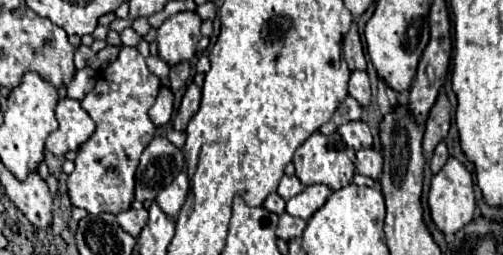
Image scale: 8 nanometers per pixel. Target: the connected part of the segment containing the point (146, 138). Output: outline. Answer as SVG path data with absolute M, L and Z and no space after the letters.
M121 47L117 59L113 63L109 63L109 67L101 73L101 77L97 79L93 91L89 91L83 99L81 99L81 107L91 115L91 119L97 123L95 133L77 149L77 157L75 157L75 171L67 177L67 195L71 199L73 207L81 207L93 215L101 215L101 213L113 213L119 215L121 211L127 211L131 207L131 203L135 201L135 171L139 165L139 157L143 153L143 149L151 143L151 139L155 137L155 125L149 119L149 109L157 99L161 81L157 75L153 75L145 63L145 59L141 57L141 53L137 51L137 47Z

